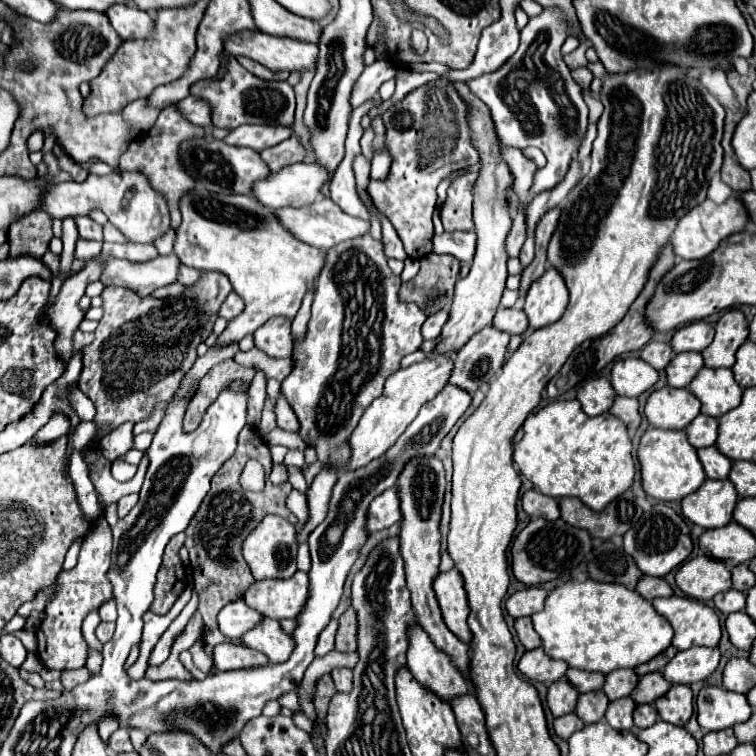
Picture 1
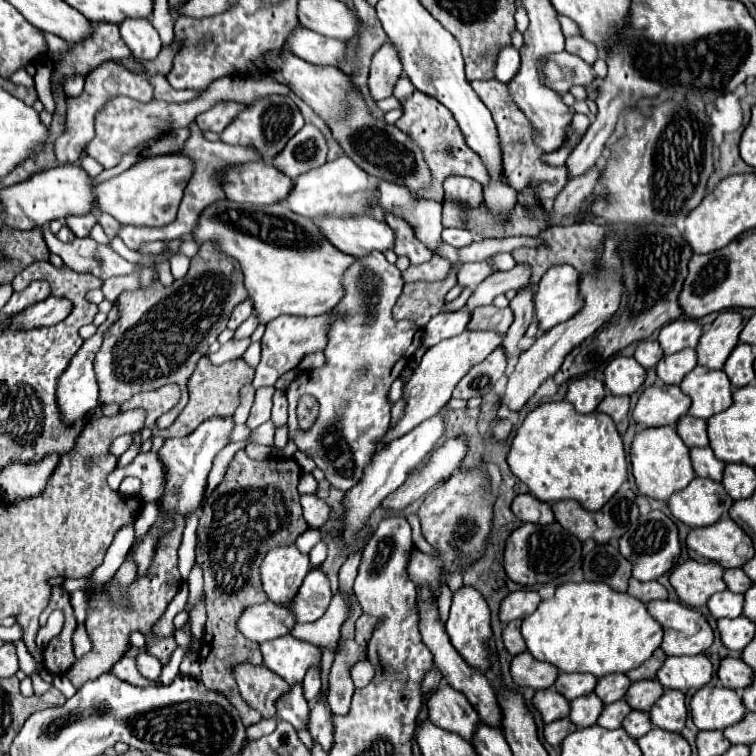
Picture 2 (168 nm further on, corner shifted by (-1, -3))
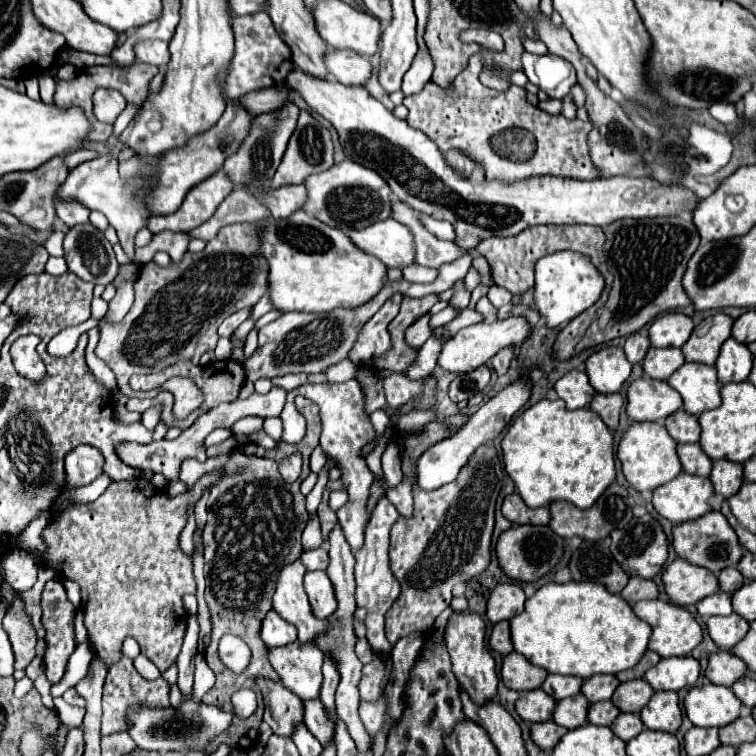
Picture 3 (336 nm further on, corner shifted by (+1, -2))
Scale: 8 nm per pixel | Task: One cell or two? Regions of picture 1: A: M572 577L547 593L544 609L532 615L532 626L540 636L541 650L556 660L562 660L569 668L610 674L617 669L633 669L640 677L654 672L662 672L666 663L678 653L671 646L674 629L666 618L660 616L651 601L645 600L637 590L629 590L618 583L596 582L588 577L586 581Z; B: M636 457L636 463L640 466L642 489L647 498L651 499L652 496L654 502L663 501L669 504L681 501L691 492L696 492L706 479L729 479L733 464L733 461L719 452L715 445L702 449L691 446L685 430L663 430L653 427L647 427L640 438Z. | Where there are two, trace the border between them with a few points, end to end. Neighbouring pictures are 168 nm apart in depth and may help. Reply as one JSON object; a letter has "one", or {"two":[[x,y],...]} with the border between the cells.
{"A":{"two":[[670,646],[668,645],[647,661],[639,663],[632,668]]},"B":{"two":[[697,449],[697,458],[707,478]]}}

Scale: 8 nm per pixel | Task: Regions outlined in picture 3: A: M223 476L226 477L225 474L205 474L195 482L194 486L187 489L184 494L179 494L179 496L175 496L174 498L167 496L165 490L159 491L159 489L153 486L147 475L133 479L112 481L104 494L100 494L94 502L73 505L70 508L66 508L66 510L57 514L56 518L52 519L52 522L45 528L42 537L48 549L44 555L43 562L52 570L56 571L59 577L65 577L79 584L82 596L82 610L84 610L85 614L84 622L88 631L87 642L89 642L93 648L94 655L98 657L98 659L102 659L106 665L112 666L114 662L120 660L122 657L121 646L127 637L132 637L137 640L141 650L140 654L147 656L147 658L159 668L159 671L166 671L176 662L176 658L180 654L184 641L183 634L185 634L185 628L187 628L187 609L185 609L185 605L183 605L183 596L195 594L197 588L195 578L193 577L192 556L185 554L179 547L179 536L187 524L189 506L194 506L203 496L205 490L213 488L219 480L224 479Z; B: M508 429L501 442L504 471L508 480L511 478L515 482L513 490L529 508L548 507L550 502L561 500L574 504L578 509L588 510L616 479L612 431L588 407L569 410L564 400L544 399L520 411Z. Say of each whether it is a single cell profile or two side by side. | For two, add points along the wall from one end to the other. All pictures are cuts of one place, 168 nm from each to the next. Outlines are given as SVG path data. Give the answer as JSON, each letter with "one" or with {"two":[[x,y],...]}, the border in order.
{"A":"one","B":"one"}

